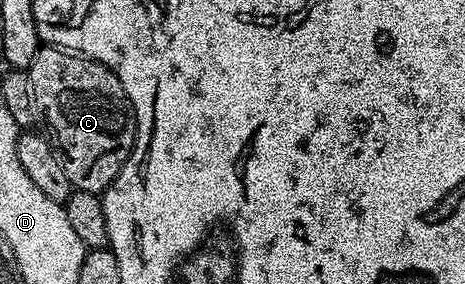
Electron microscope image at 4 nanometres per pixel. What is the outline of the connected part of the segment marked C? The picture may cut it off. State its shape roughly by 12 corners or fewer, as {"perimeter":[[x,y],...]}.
{"perimeter":[[46,44],[29,73],[72,187],[102,195],[135,146],[105,64]]}

